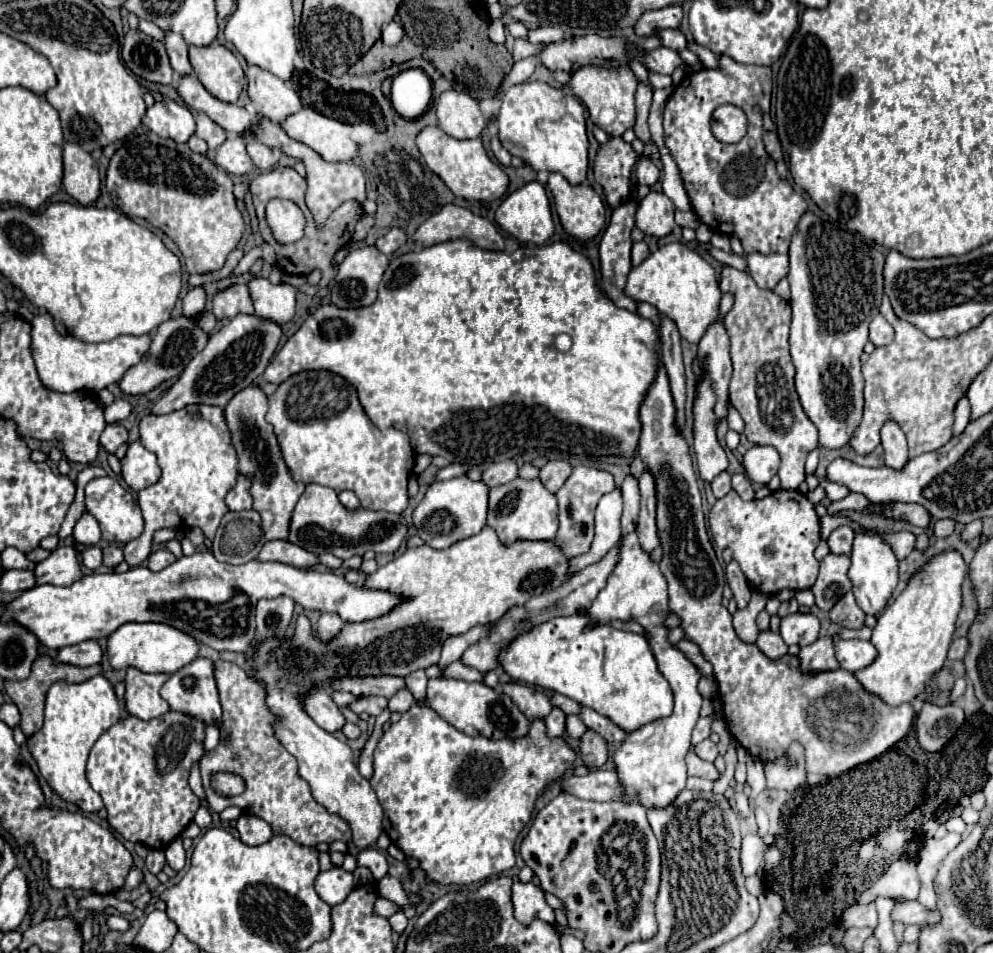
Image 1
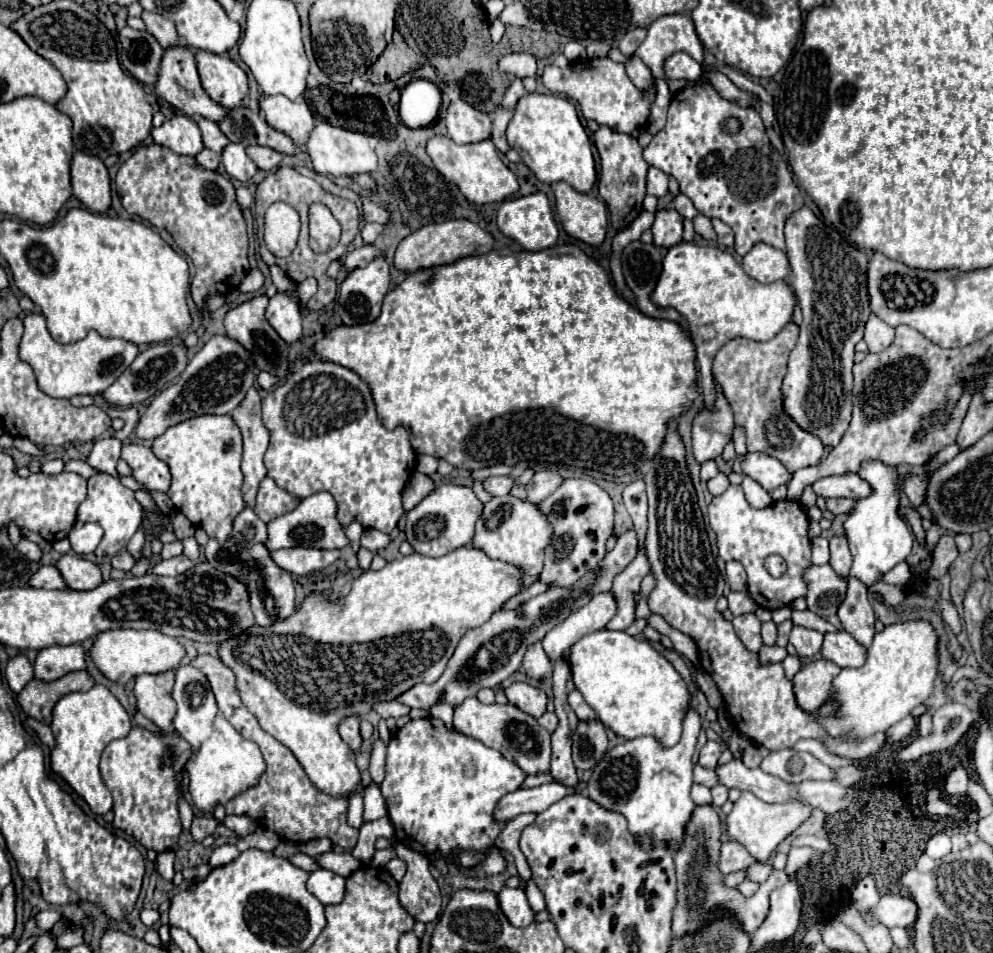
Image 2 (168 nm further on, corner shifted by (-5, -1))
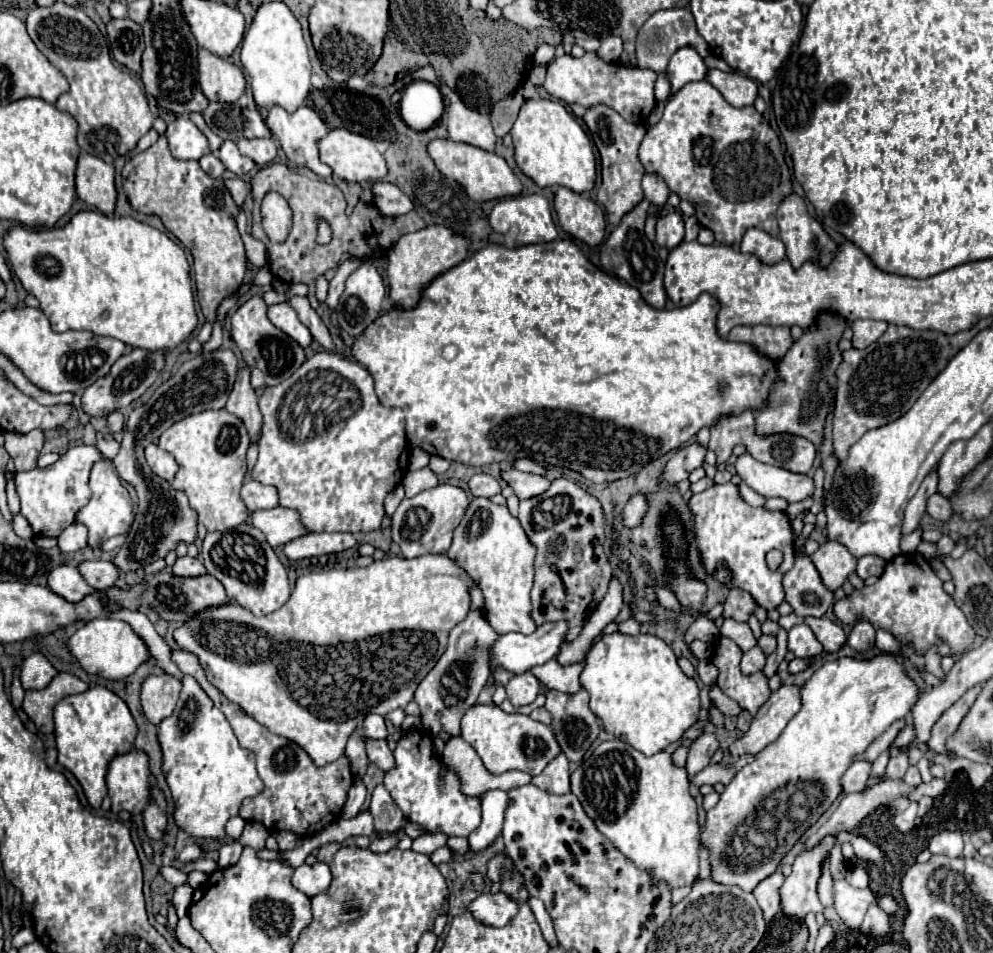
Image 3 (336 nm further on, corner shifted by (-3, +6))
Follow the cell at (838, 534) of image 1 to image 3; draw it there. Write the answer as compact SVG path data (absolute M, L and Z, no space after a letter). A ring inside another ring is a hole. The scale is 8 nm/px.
M824 541L814 555L810 555L816 569L822 575L822 581L826 581L826 587L836 591L842 587L844 581L854 573L858 559L852 557L852 553L838 541Z

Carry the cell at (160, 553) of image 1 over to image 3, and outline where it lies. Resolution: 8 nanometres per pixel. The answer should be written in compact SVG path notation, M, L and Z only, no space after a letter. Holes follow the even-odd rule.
M184 555L184 557L176 559L176 563L172 565L172 573L180 575L180 577L198 577L198 573L206 573L206 569L200 559Z

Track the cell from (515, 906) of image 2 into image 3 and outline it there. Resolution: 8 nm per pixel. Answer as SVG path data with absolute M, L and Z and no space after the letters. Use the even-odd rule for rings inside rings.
M498 891L498 893L482 893L468 905L468 909L484 925L504 927L518 913L520 905L512 895Z

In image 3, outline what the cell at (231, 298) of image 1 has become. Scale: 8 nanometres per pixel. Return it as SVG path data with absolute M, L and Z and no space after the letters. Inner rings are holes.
M254 295L250 297L242 307L238 307L238 311L232 315L230 319L230 335L234 339L234 343L238 345L244 361L248 363L248 367L258 367L264 373L266 385L278 385L284 379L288 379L306 359L304 349L290 339L286 333L282 333L278 327L274 327L268 317L266 317L266 309L268 305L264 303L262 297Z

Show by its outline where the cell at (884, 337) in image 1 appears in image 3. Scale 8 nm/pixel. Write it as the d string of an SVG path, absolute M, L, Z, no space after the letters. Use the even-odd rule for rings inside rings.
M856 319L850 323L850 327L854 331L854 339L852 339L854 349L866 349L868 345L872 345L876 339L884 335L888 323L874 321L874 319Z

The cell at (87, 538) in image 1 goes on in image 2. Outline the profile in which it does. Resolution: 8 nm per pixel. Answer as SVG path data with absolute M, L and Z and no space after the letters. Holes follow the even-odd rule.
M76 522L68 534L68 540L72 544L74 554L92 554L96 546L100 544L104 532L98 524L82 524Z

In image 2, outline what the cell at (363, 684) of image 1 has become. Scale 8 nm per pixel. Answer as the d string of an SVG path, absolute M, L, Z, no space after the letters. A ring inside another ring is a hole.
M628 530L618 538L614 550L606 554L602 564L596 570L588 572L584 578L580 578L572 588L552 588L536 598L530 598L522 606L522 612L524 612L522 618L518 616L518 610L494 612L486 624L482 624L480 628L472 628L462 636L452 658L448 660L446 670L442 672L442 676L436 682L416 684L408 692L404 692L398 698L398 702L406 704L410 708L430 710L434 704L438 704L442 700L442 702L450 704L452 708L456 708L456 704L460 704L460 700L466 700L468 696L476 696L478 690L498 686L500 682L504 682L508 676L512 676L522 666L522 656L524 656L528 644L542 640L548 630L552 630L556 624L560 624L570 612L588 604L588 600L592 596L596 596L600 592L608 592L612 588L614 576L618 572L622 572L636 558L636 552L638 552L636 532Z

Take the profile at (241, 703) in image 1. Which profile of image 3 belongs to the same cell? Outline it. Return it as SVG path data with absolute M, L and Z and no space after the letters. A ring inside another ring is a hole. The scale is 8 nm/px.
M176 649L176 651L172 651L172 661L178 665L178 669L182 673L192 675L200 683L200 687L206 691L206 695L214 701L214 705L226 715L240 745L246 749L252 749L256 753L256 765L258 765L260 777L264 781L264 791L252 799L246 799L240 805L242 819L258 821L258 823L266 825L266 829L270 829L270 831L292 831L298 837L308 837L340 817L348 789L354 783L354 775L350 773L350 765L348 765L346 757L340 757L338 761L334 761L326 767L316 767L300 745L296 745L280 735L270 733L264 725L260 725L254 717L250 717L240 705L228 701L208 681L206 673L198 661L198 655L184 651L184 649Z

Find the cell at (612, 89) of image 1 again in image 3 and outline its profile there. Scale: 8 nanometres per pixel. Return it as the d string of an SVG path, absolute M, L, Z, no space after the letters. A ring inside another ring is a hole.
M592 51L592 53L584 53L582 57L562 55L552 59L548 63L544 89L552 97L568 105L578 103L590 109L600 103L600 105L612 107L630 123L646 123L646 119L656 105L654 95L656 79L658 79L658 73L652 69L626 67L622 63L608 63L596 51Z

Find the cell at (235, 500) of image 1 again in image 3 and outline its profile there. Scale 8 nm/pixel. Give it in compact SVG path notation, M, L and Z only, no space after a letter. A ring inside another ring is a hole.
M240 369L226 411L240 417L248 429L250 443L256 443L262 433L262 413L258 409L258 397L250 385L250 369Z

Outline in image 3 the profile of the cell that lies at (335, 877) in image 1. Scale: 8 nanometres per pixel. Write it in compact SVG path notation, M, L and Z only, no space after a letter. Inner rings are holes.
M314 863L314 865L300 865L294 871L294 887L300 889L302 893L306 893L308 897L314 897L318 893L326 893L328 887L332 885L332 871L326 863Z

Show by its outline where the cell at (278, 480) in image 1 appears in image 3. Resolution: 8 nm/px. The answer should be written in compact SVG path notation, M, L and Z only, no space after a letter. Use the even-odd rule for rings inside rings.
M246 481L242 487L242 499L250 511L278 507L278 489L260 481Z

